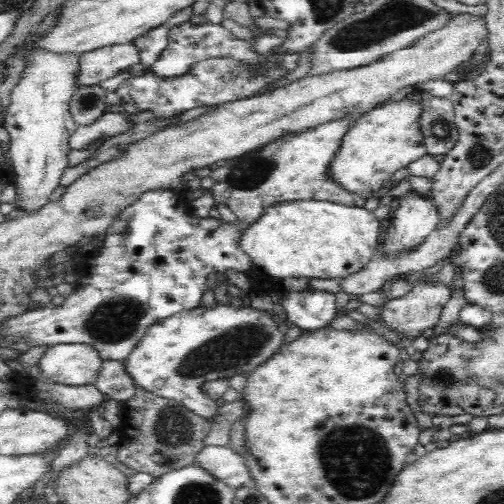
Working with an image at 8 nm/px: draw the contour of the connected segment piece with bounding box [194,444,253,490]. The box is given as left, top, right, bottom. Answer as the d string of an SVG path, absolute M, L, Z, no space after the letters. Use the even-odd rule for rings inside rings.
M204 445L202 450L196 454L194 462L208 469L214 477L218 477L234 490L253 480L244 457L234 452L228 445Z

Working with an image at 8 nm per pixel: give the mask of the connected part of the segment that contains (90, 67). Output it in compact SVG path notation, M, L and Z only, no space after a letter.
M132 42L109 44L82 53L80 61L82 61L82 66L80 66L80 76L76 80L76 85L78 85L78 88L94 86L122 71L128 70L130 66L140 63L140 47Z

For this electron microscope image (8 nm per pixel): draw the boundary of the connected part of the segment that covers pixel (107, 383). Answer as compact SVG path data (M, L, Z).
M108 359L103 360L100 376L96 378L94 385L108 399L126 401L134 396L135 390L138 387L134 382L134 377L128 373L124 361Z

